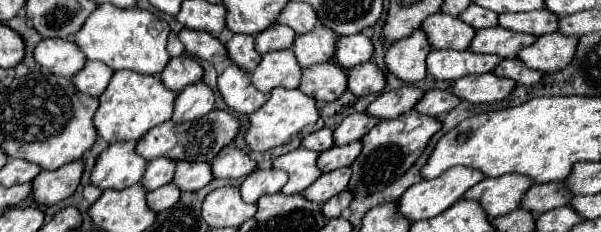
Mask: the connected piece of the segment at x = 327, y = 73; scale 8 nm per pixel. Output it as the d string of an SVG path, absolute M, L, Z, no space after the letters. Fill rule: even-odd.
M315 64L303 70L303 78L299 90L317 102L333 102L347 88L347 76L335 64Z

